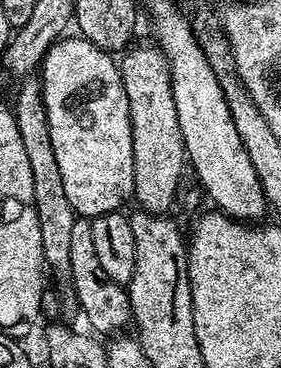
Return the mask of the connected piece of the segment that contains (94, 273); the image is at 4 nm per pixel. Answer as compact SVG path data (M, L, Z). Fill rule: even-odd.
M76 218L71 232L71 252L69 266L71 267L71 287L75 289L74 303L79 304L83 316L96 328L94 331L119 334L123 328L132 323L131 303L127 297L124 285L113 282L105 270L101 270L101 261L97 259L97 250L93 247L93 226L87 218Z

